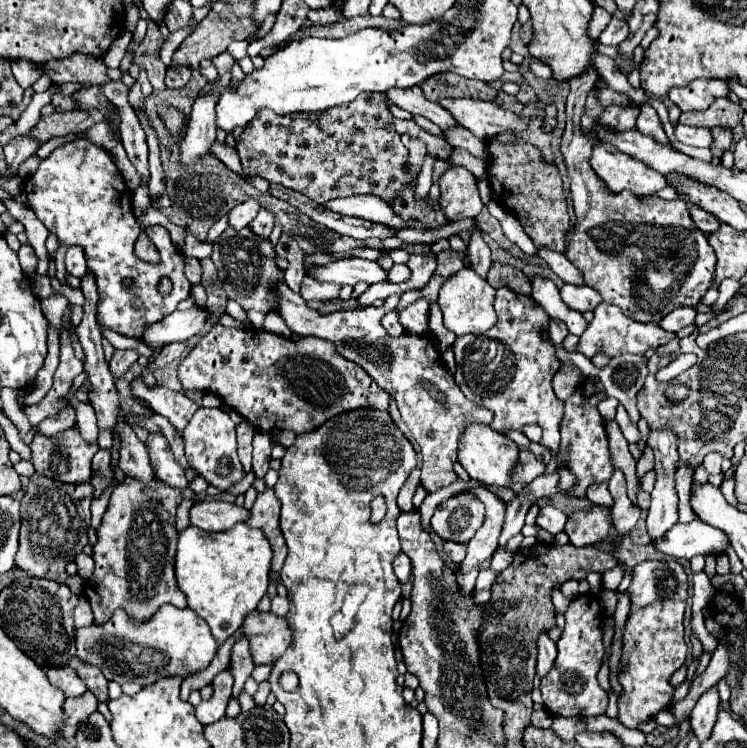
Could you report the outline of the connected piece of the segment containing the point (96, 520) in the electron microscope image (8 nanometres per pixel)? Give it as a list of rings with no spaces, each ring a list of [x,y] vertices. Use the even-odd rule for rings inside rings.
[[[106,491],[106,495],[102,495],[102,499],[96,499],[96,501],[91,502],[91,527],[95,530],[98,529],[98,525],[100,525],[100,521],[102,521],[102,515],[104,515],[104,511],[106,511],[106,507],[108,507],[110,493],[112,493],[112,491]]]

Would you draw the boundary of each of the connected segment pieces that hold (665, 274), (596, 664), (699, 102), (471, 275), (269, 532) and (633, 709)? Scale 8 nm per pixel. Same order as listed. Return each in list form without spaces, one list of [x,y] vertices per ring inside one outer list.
[[[588,69],[588,73],[584,73],[584,77],[576,77],[570,81],[570,95],[568,95],[568,101],[566,101],[566,129],[564,129],[564,137],[562,137],[562,155],[564,155],[564,163],[568,167],[568,177],[570,177],[570,191],[572,191],[572,199],[574,199],[574,211],[576,211],[576,217],[578,217],[578,225],[574,229],[574,233],[570,233],[568,237],[568,251],[566,251],[566,257],[582,271],[584,275],[584,281],[588,287],[596,289],[600,295],[602,295],[602,301],[604,303],[612,303],[616,307],[622,309],[624,315],[628,315],[630,319],[634,321],[640,321],[640,323],[658,323],[662,317],[666,317],[672,309],[676,307],[684,307],[684,305],[696,305],[700,301],[700,297],[710,289],[710,283],[712,283],[712,277],[714,277],[714,265],[716,265],[716,255],[714,251],[710,249],[710,245],[706,243],[706,235],[694,227],[694,221],[690,219],[690,213],[688,213],[688,205],[684,201],[666,201],[666,199],[660,199],[660,197],[634,197],[630,191],[622,191],[622,193],[610,193],[604,183],[592,173],[590,165],[588,165],[588,157],[592,153],[592,143],[584,137],[582,129],[580,129],[580,117],[584,115],[584,101],[586,101],[586,95],[588,91],[594,89],[594,81],[596,81],[596,75],[592,69]]]
[[[592,593],[580,595],[570,601],[570,607],[564,613],[566,625],[556,641],[558,655],[554,667],[546,677],[542,677],[542,703],[556,717],[594,717],[604,715],[608,705],[606,691],[600,689],[596,673],[602,665],[604,645],[602,645],[602,609],[598,597]]]
[[[698,79],[682,89],[670,89],[668,99],[682,111],[708,109],[718,97],[726,97],[728,85],[720,79]]]
[[[460,269],[458,273],[454,273],[442,287],[440,287],[440,295],[438,295],[438,305],[444,313],[444,327],[450,329],[452,333],[460,335],[482,335],[486,333],[490,327],[494,327],[496,321],[496,313],[494,313],[494,289],[480,277],[476,275],[474,269]]]
[[[266,487],[264,493],[258,493],[256,503],[254,503],[246,523],[254,529],[262,529],[274,551],[272,571],[270,571],[270,587],[268,587],[270,597],[276,597],[276,587],[280,583],[280,569],[282,569],[286,553],[288,553],[278,519],[280,519],[280,501],[278,501],[274,489]]]
[[[642,561],[634,567],[634,579],[632,585],[628,589],[632,607],[630,607],[630,615],[624,627],[624,651],[622,651],[622,663],[626,667],[626,671],[622,675],[618,675],[620,685],[624,689],[622,697],[618,699],[618,721],[624,727],[636,729],[638,723],[650,719],[654,713],[668,709],[670,707],[670,699],[674,693],[674,687],[670,685],[670,677],[676,669],[680,669],[686,661],[688,655],[688,647],[684,641],[684,609],[686,609],[686,597],[688,597],[688,577],[682,569],[682,565],[678,561]]]

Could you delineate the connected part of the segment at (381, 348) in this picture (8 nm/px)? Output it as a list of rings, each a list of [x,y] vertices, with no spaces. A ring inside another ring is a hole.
[[[284,281],[274,285],[278,289],[278,313],[290,327],[290,331],[306,337],[320,337],[332,341],[342,357],[360,365],[384,391],[388,391],[398,405],[398,411],[412,431],[422,451],[422,487],[430,493],[454,483],[458,477],[452,469],[456,461],[456,447],[466,425],[484,423],[490,425],[492,413],[486,407],[466,399],[454,377],[442,365],[442,357],[428,335],[416,337],[404,333],[402,337],[390,337],[380,325],[380,317],[396,308],[400,296],[391,295],[383,307],[346,309],[330,315],[318,315],[306,307],[306,301],[288,289]]]

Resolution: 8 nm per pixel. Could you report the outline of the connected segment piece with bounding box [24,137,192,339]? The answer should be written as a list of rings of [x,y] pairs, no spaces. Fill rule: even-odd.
[[[84,137],[56,147],[40,161],[36,175],[24,179],[24,191],[30,209],[44,223],[48,233],[58,237],[60,245],[80,245],[84,249],[88,271],[98,285],[100,299],[96,319],[100,325],[120,335],[140,339],[150,325],[162,321],[162,317],[176,311],[180,301],[190,297],[192,285],[184,275],[184,255],[172,243],[166,227],[152,225],[144,231],[158,249],[160,263],[146,263],[136,257],[134,243],[142,229],[132,213],[130,189],[102,145]],[[164,277],[172,281],[172,291],[168,295],[158,291]],[[124,279],[130,279],[132,285],[124,287]]]

